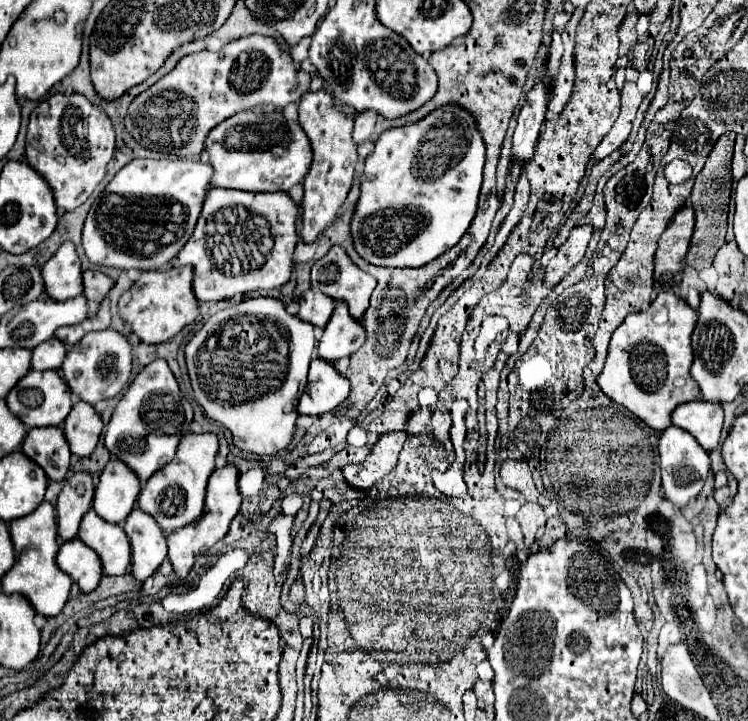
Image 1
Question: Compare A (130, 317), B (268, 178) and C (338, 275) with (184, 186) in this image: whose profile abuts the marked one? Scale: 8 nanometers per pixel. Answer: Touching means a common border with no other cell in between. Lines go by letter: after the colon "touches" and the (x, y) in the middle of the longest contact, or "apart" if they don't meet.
A: touches (153, 270)
B: touches (212, 173)
C: apart

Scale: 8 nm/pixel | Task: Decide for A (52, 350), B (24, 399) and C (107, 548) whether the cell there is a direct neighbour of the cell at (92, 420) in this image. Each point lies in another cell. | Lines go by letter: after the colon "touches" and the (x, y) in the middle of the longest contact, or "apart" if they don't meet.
A: apart
B: touches (68, 413)
C: apart

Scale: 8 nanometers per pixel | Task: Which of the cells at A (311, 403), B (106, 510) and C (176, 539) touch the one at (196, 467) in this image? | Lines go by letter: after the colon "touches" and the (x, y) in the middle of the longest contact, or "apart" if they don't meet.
A: apart
B: touches (138, 495)
C: touches (203, 507)

